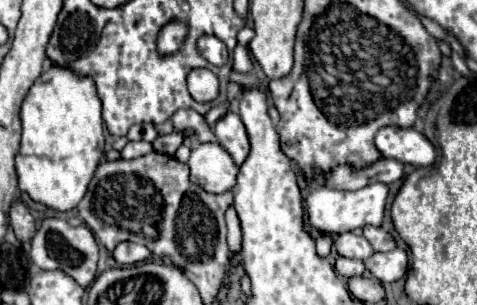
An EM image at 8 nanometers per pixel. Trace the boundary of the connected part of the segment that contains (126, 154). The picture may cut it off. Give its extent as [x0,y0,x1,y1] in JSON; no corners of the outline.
[122,142,152,160]

